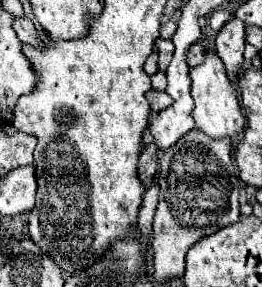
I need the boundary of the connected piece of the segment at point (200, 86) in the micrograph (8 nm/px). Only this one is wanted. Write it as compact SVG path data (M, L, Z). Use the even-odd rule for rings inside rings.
M206 49L204 63L198 67L192 67L190 77L192 77L192 99L194 99L192 119L196 123L194 127L204 131L204 135L208 135L212 139L238 137L238 133L244 131L246 117L242 115L242 109L238 105L236 87L228 81L228 75L226 75L226 69L224 69L224 63L220 61L220 57L216 53L212 53L210 49Z

